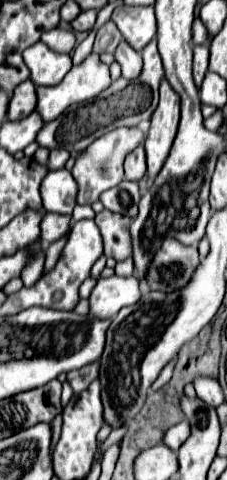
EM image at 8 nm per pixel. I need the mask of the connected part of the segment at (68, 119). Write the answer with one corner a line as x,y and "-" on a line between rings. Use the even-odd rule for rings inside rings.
155,39
141,51
141,55
143,55
143,73
135,85
129,85
129,87
109,85
101,97
89,103
75,103
73,107
67,107
57,119
45,123
45,127
37,135
37,143
47,149
67,149
69,153
73,151
79,153
85,147
89,147
93,139
97,139
99,135
105,135
105,131
113,131
117,127
135,127
137,123
149,119
155,111
159,85
165,73
163,73
163,63
161,63

